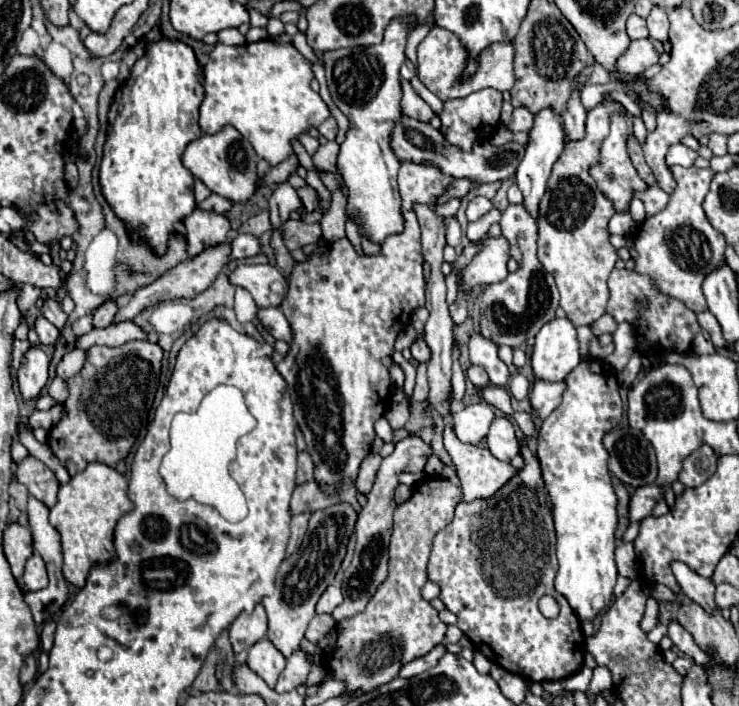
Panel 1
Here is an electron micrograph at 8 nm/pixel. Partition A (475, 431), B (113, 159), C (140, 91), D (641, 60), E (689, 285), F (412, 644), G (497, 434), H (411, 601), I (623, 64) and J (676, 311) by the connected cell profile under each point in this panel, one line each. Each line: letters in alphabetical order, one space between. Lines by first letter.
A
B C
D I
E
F H
G
J

